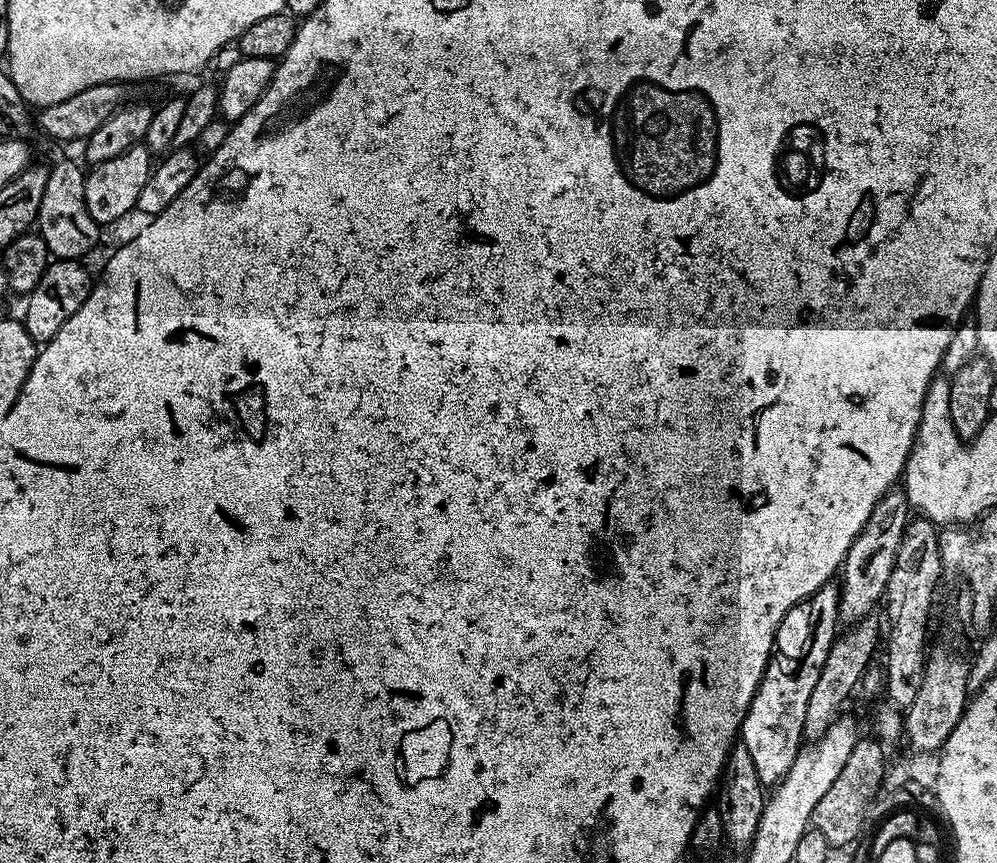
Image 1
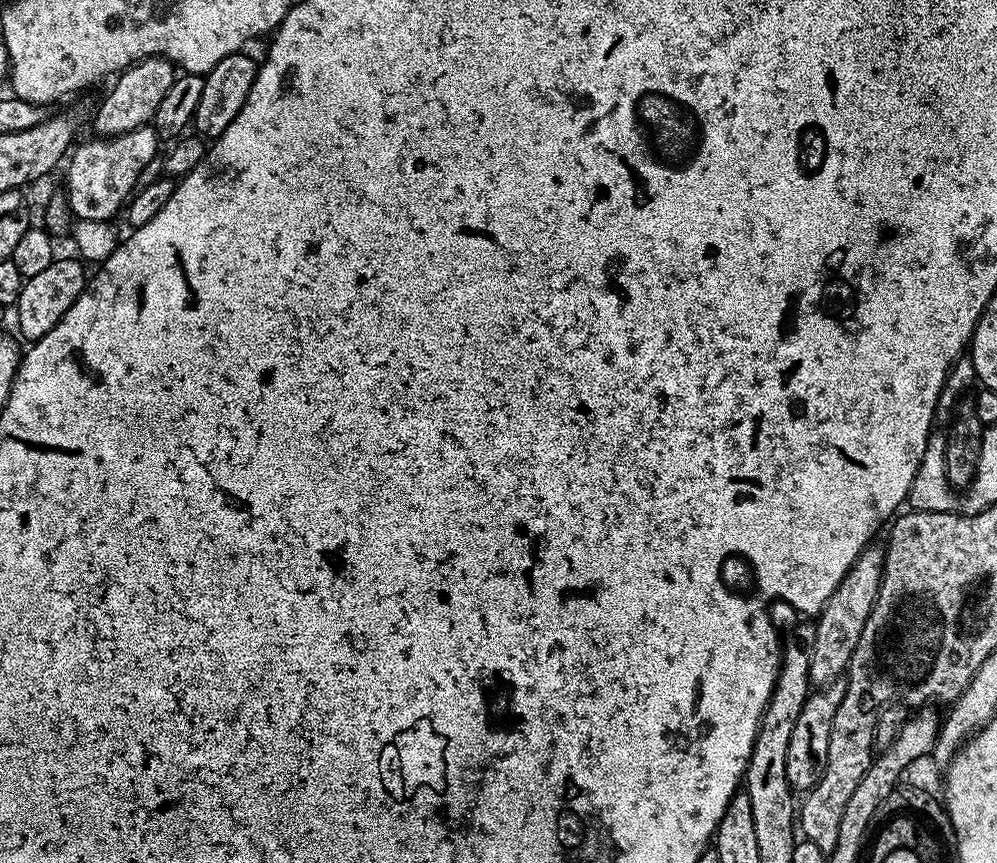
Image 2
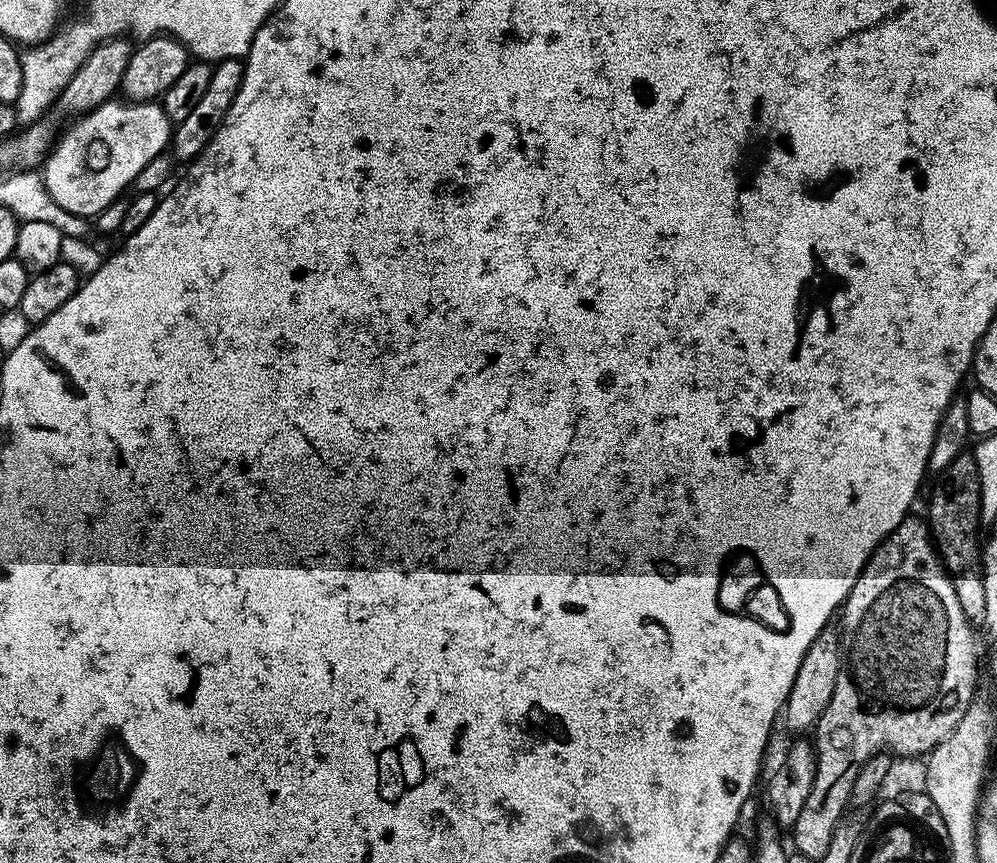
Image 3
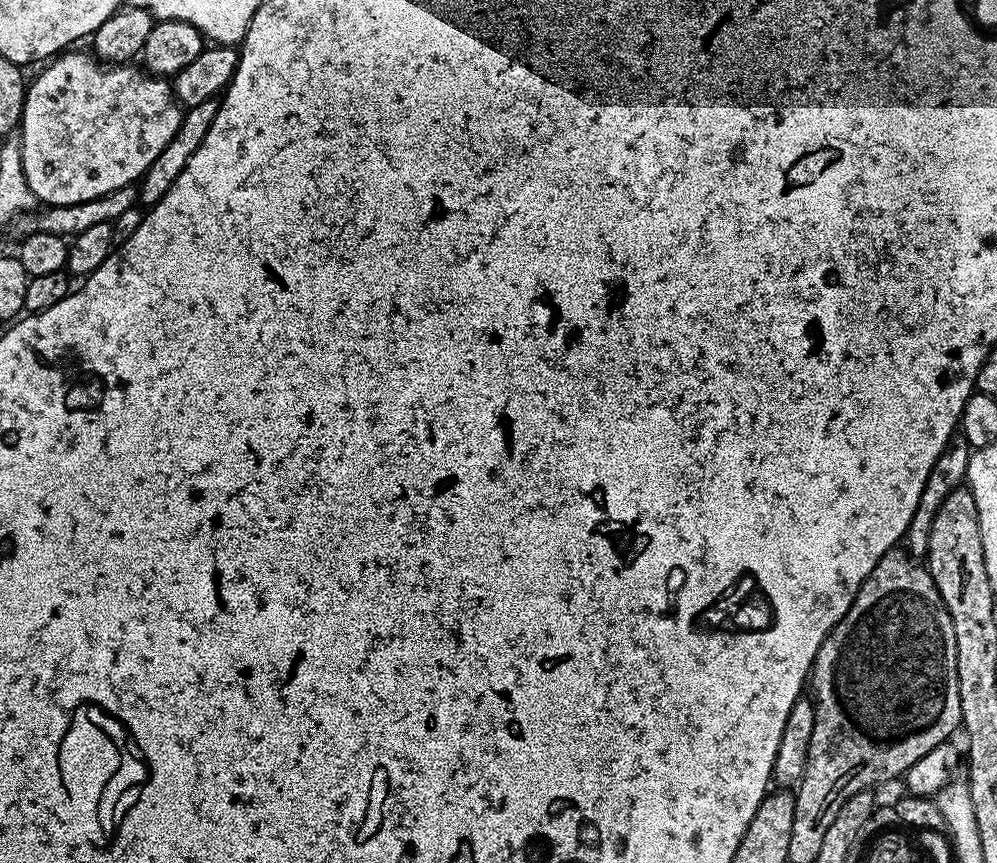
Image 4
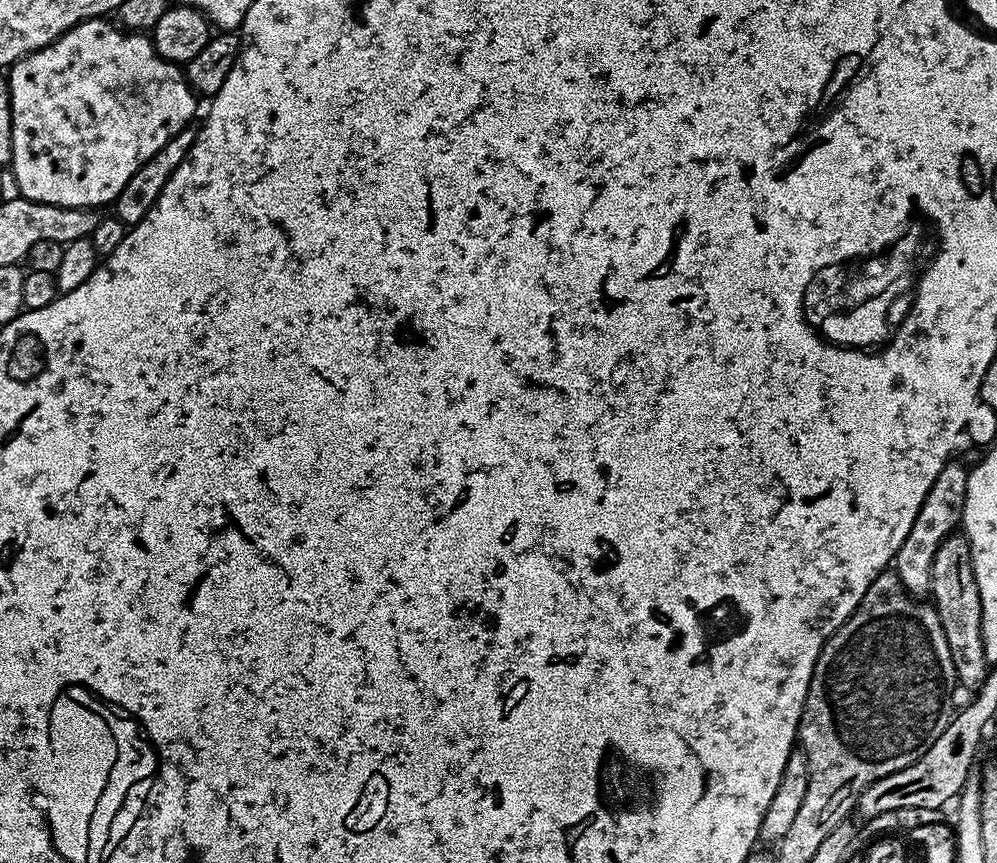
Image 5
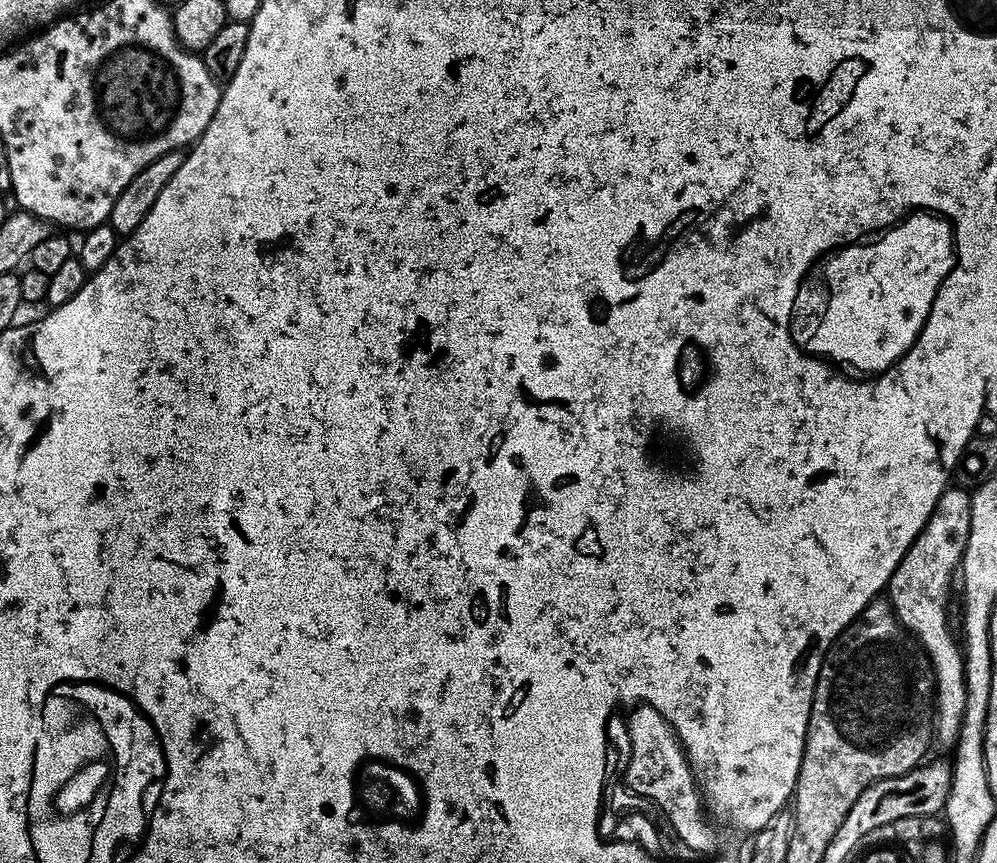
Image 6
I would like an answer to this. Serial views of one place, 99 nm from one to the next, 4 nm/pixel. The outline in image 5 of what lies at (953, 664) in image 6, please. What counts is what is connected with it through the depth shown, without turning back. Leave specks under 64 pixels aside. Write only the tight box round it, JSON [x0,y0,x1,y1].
[894,458,969,598]

